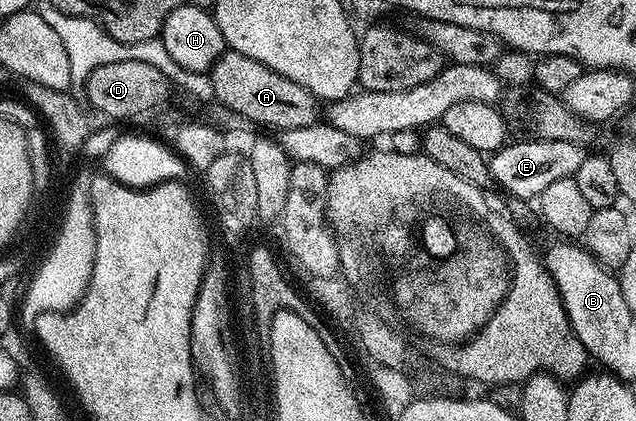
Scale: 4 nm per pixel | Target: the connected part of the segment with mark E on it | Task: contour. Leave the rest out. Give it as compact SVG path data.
M517 140L510 141L488 159L489 170L496 185L507 190L507 194L526 200L536 199L547 188L547 184L555 184L555 180L571 178L573 173L583 164L587 150L579 143L568 143L566 140Z

